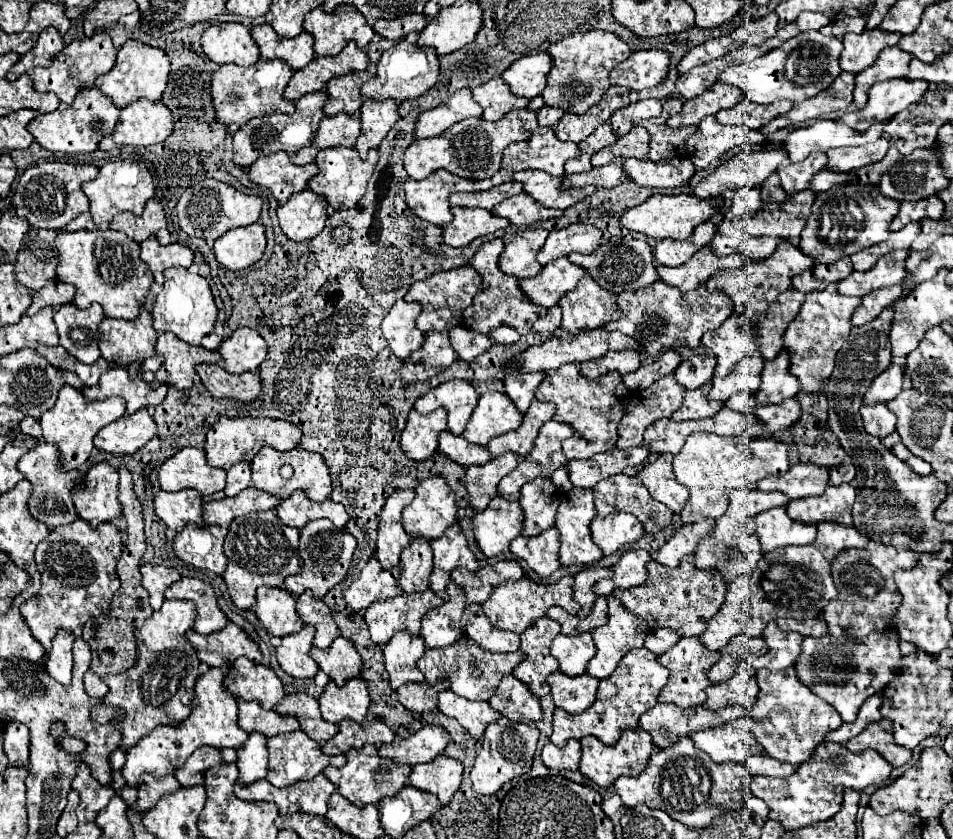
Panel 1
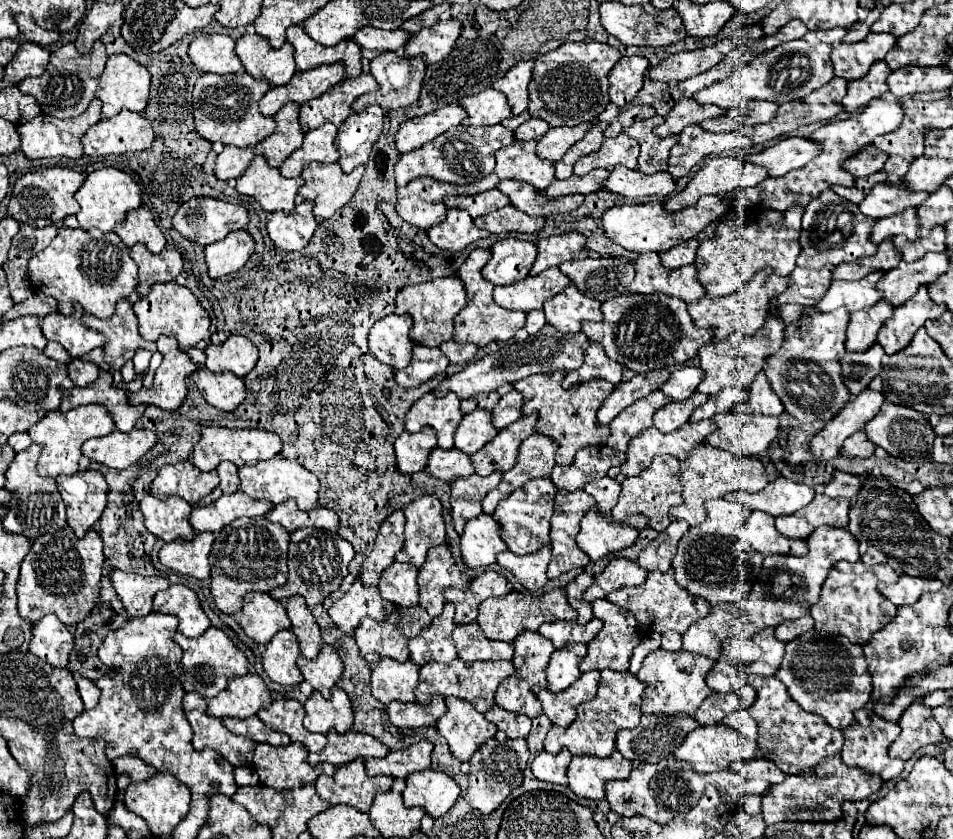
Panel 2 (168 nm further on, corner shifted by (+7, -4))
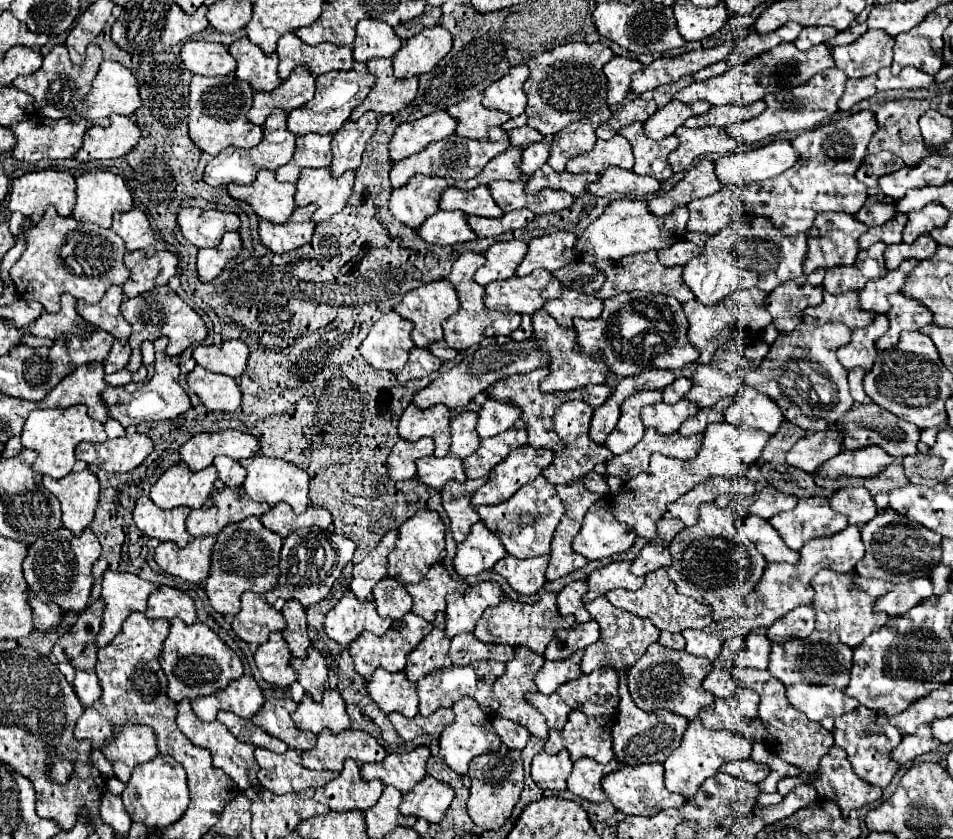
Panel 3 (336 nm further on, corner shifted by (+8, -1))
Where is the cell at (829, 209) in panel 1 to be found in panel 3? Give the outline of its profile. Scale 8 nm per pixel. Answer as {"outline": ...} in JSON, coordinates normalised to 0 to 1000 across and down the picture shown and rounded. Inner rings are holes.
{"outline":[[[863,253],[856,257],[854,269],[858,272],[858,281],[848,281],[848,305],[844,308],[844,324],[850,327],[856,319],[873,319],[879,315],[894,315],[902,300],[898,286],[911,274],[909,267],[902,267],[896,257],[888,253]]]}

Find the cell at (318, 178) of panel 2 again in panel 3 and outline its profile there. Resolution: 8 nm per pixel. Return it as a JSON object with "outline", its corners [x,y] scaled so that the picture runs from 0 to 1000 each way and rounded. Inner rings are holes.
{"outline":[[[319,200],[311,219],[313,229],[308,238],[313,246],[329,241],[334,250],[329,253],[327,262],[329,265],[342,262],[363,246],[371,222],[371,210],[374,210],[371,203],[365,203],[357,212],[350,212],[346,207],[346,200]]]}

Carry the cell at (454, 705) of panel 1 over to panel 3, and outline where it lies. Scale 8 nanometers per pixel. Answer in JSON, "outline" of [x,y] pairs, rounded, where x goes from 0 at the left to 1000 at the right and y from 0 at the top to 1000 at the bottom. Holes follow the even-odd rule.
{"outline":[[[485,830],[478,839],[474,839],[474,846],[476,846],[478,856],[462,877],[462,896],[466,901],[466,908],[474,918],[478,918],[481,923],[489,923],[491,908],[497,901],[504,901],[508,896],[516,896],[525,889],[525,877],[518,872],[514,856],[504,846],[504,841],[493,830]]]}

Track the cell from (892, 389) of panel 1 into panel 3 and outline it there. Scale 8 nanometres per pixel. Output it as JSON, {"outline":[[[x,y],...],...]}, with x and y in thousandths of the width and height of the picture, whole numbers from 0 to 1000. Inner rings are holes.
{"outline":[[[869,510],[865,515],[852,515],[839,522],[831,536],[825,541],[825,551],[833,558],[842,558],[846,563],[856,563],[867,548],[884,539],[881,510]]]}

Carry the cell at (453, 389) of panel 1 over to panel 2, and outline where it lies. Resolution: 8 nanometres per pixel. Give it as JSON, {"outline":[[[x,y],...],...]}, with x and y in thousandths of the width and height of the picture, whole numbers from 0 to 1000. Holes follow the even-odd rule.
{"outline":[[[454,468],[444,471],[429,487],[427,499],[425,499],[425,514],[438,516],[446,507],[454,509],[459,516],[459,523],[461,523],[461,533],[473,535],[475,533],[475,516],[486,497],[482,480],[484,478],[475,468],[471,468],[463,476],[459,476]]]}

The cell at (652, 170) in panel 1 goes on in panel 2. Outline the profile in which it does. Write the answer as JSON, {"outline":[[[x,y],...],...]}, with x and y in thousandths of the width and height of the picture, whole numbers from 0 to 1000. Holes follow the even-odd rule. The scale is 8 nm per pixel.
{"outline":[[[650,197],[643,199],[641,209],[633,216],[633,223],[641,230],[662,235],[662,237],[677,235],[677,232],[700,235],[708,228],[708,216],[700,204],[692,209],[673,209],[671,204]]]}

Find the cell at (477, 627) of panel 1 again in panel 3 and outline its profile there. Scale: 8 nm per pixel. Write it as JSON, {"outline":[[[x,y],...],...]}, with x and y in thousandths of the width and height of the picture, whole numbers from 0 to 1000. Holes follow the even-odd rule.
{"outline":[[[495,753],[474,760],[472,787],[476,791],[495,791],[502,787],[523,787],[533,789],[539,782],[539,772],[533,768],[508,768],[497,760]]]}

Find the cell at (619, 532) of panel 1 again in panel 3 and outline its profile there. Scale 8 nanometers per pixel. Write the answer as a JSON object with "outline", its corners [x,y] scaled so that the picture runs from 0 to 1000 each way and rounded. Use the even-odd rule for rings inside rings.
{"outline":[[[630,594],[613,615],[613,625],[604,636],[600,653],[617,667],[632,667],[657,658],[667,644],[667,634],[646,622],[638,594]]]}

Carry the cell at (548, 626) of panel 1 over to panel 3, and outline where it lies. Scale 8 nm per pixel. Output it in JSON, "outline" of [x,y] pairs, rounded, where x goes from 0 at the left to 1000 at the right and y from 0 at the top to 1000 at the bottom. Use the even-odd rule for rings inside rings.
{"outline":[[[539,772],[539,787],[535,787],[531,791],[531,801],[518,813],[516,822],[520,827],[520,832],[525,834],[525,844],[523,844],[523,851],[529,853],[529,856],[535,856],[537,861],[544,861],[548,865],[552,865],[556,870],[558,877],[567,877],[567,880],[575,880],[575,865],[571,863],[571,853],[567,853],[567,849],[562,849],[562,844],[558,844],[554,839],[554,834],[550,832],[552,825],[562,825],[562,815],[560,815],[560,806],[562,801],[569,796],[571,791],[571,782],[567,782],[565,777],[558,777],[556,772]]]}

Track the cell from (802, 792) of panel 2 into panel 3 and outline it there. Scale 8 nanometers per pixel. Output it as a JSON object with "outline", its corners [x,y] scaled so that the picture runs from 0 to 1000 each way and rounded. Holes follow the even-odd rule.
{"outline":[[[873,889],[871,896],[860,906],[858,920],[860,927],[852,930],[858,954],[875,954],[881,961],[886,975],[890,975],[892,965],[919,956],[925,949],[925,939],[907,934],[907,930],[894,920],[888,896],[879,889]]]}

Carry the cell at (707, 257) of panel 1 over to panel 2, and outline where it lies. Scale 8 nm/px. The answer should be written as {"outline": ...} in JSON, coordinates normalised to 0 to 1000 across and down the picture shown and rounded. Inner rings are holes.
{"outline":[[[673,302],[666,313],[666,333],[656,344],[656,352],[666,349],[698,349],[715,354],[719,361],[727,361],[738,354],[738,342],[731,337],[729,316],[712,321],[698,321],[689,302]]]}

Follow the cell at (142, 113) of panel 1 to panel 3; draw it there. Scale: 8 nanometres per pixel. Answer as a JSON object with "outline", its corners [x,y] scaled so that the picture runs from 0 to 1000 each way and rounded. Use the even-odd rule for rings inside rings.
{"outline":[[[118,136],[118,148],[113,153],[94,150],[90,155],[86,176],[80,184],[80,191],[109,191],[109,188],[126,188],[134,184],[143,169],[149,164],[145,148],[136,138]]]}

